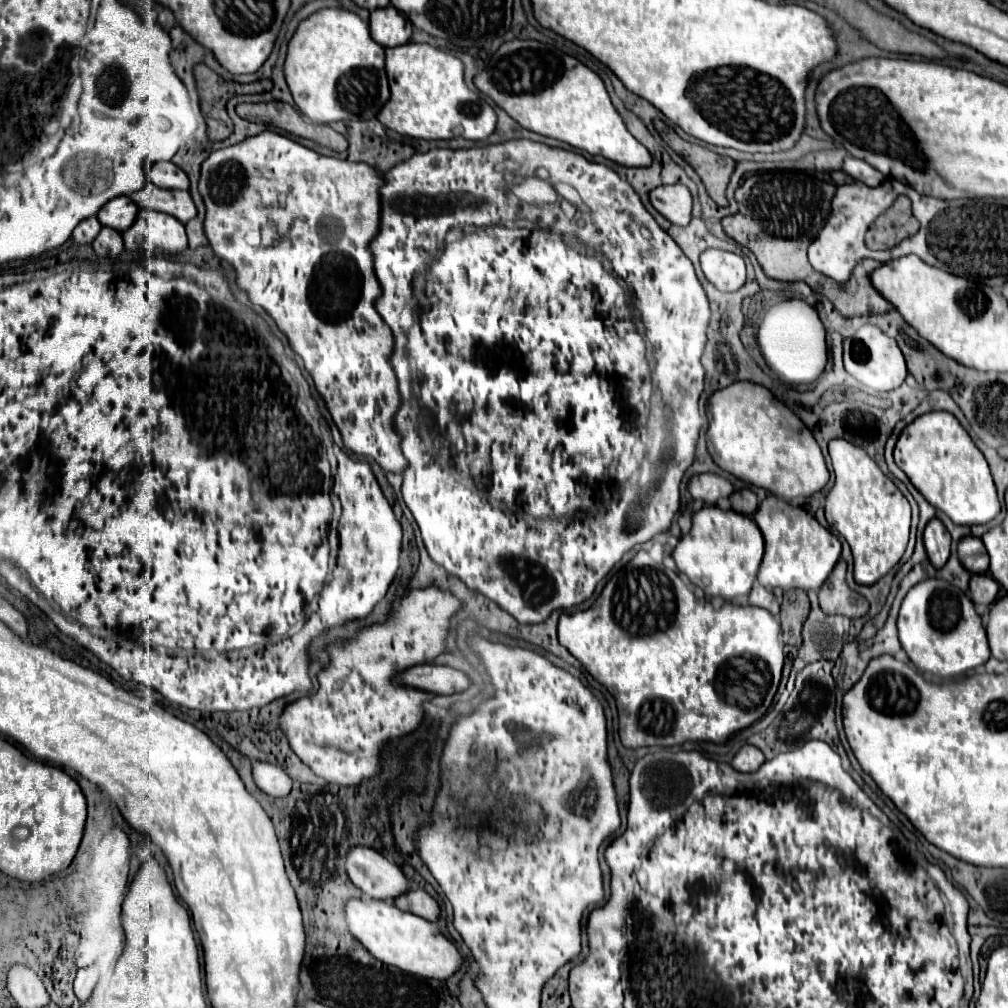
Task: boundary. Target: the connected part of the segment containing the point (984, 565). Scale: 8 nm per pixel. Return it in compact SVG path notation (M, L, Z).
M966 536L958 542L958 558L966 570L972 574L982 574L988 570L988 554L986 548L982 546L980 538Z

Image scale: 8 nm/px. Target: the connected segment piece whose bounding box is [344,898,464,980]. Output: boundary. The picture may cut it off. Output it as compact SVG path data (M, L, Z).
M350 900L346 904L346 920L350 932L366 946L366 950L388 966L396 966L402 972L418 974L422 978L448 980L454 976L462 964L464 956L456 950L456 946L440 932L440 928L416 914L402 912L394 906L394 902L386 900Z

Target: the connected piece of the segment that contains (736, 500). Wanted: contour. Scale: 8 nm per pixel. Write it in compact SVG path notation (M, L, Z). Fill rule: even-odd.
M744 488L740 492L734 492L730 494L730 504L736 512L742 512L742 514L752 514L756 508L758 508L758 498L752 490Z

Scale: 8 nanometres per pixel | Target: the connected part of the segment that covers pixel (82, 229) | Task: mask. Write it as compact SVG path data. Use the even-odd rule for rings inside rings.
M96 216L86 218L86 220L82 220L82 222L74 228L72 238L74 238L78 244L92 244L92 240L98 236L100 228L102 228L102 224L98 222Z

